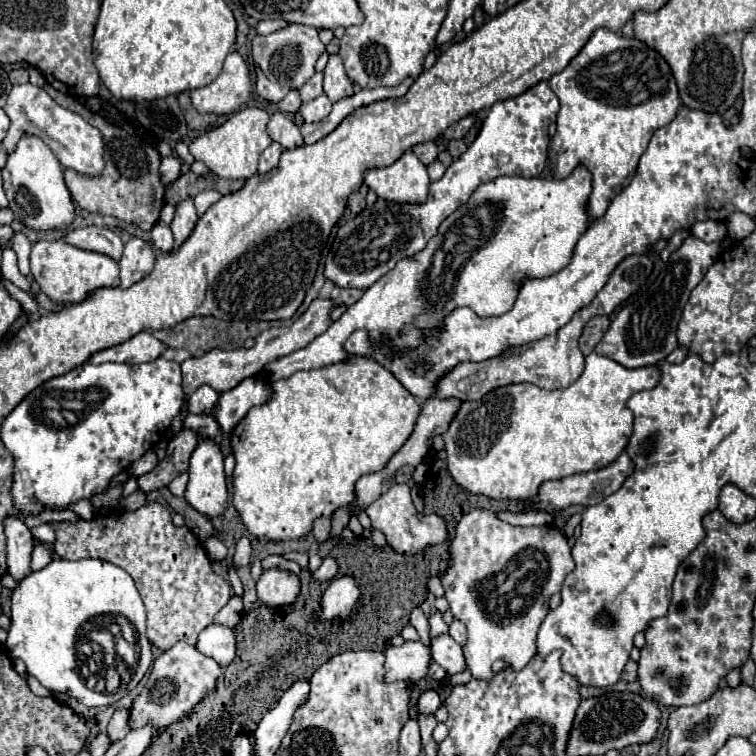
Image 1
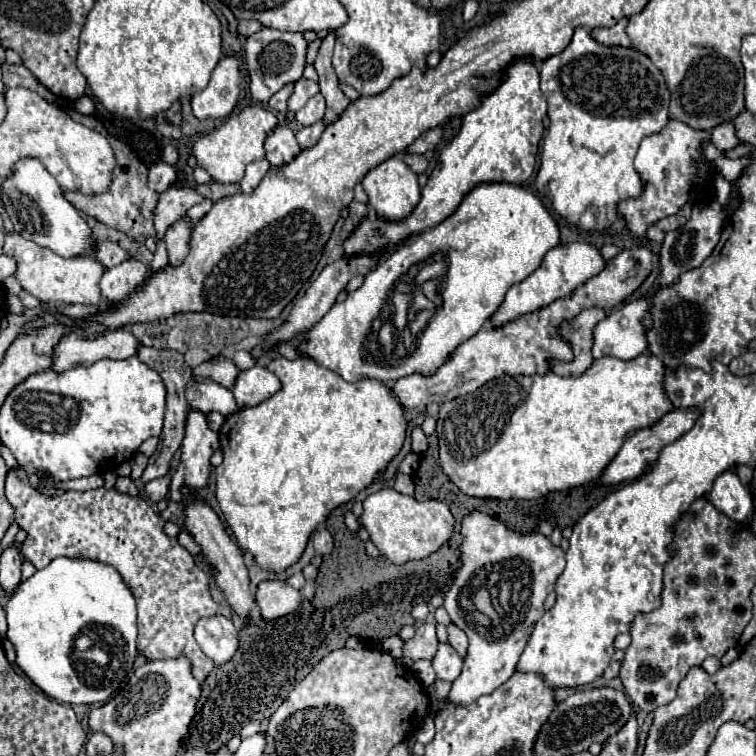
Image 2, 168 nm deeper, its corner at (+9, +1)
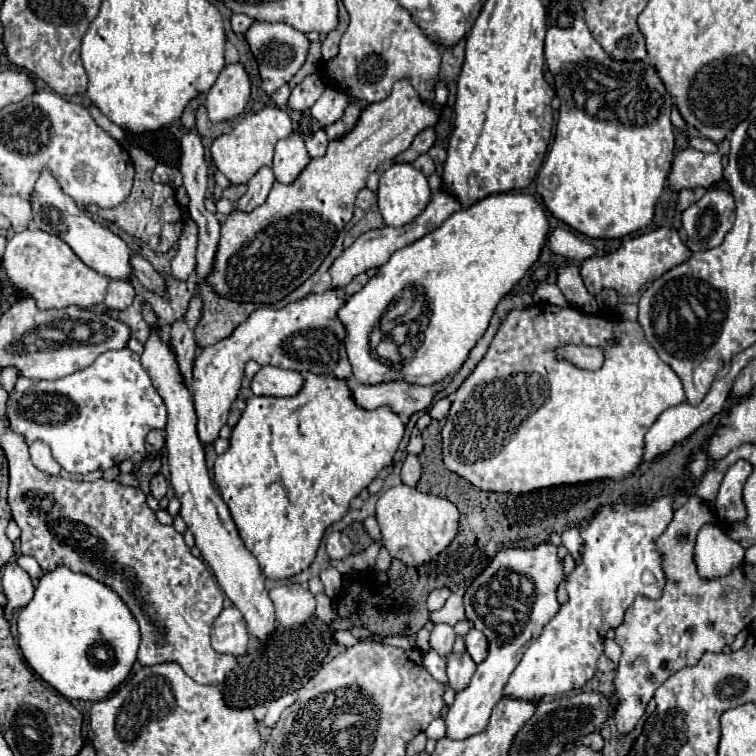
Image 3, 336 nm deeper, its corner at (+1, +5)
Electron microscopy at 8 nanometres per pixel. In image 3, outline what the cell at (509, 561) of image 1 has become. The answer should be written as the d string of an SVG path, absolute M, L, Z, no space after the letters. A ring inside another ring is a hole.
M542 543L536 549L498 551L492 563L466 589L466 615L474 623L474 627L488 637L490 653L476 667L470 685L464 691L456 693L456 701L444 717L446 737L466 739L486 729L490 713L502 699L502 689L510 673L520 663L526 645L538 639L544 625L558 613L560 603L556 601L556 589L562 579L564 571L562 561L556 555L556 547L550 543Z

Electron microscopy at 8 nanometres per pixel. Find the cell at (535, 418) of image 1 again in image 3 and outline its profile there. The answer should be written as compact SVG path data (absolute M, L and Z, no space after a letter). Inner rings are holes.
M542 303L542 305L534 305L528 309L520 309L520 311L514 309L502 321L502 325L500 325L496 337L492 339L482 361L476 365L476 369L466 377L466 381L458 387L458 391L452 397L452 409L448 413L446 425L442 427L444 465L482 491L506 491L506 493L528 493L534 489L544 489L544 487L554 487L554 485L570 485L570 483L586 483L586 481L596 481L596 479L626 479L642 463L646 431L654 425L654 421L660 417L662 411L666 411L674 405L680 405L684 401L686 401L686 395L684 395L680 377L648 345L648 341L642 335L642 329L636 321L616 319L608 311L588 315L572 305L558 307L558 305ZM566 343L604 343L604 367L600 371L586 371L566 359L560 359L556 355L556 349Z

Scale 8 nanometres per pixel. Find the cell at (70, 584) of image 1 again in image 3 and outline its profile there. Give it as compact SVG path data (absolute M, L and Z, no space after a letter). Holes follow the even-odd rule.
M58 567L40 577L34 599L20 611L18 643L28 665L66 699L100 701L128 677L136 661L140 631L110 587Z

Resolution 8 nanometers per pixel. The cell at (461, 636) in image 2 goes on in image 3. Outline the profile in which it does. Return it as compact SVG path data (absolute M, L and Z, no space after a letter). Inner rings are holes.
M470 629L470 633L466 635L466 649L476 663L482 663L488 655L488 641L484 633L478 629Z

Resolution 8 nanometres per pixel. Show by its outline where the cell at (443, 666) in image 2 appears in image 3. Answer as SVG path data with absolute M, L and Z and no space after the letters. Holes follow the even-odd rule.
M468 653L464 655L450 655L448 657L448 687L452 687L454 691L462 691L466 689L466 685L470 683L474 671L476 671L476 663L472 661L472 657Z

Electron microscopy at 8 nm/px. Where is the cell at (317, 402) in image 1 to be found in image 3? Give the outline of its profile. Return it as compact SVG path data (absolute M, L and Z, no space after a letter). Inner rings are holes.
M306 373L304 375L304 387L298 395L294 397L286 397L286 399L280 399L280 397L252 397L248 399L248 407L246 411L242 413L240 421L236 423L236 427L232 429L232 437L230 437L230 447L226 453L218 455L216 461L214 461L214 483L218 485L218 491L222 495L222 499L226 501L228 509L230 509L230 515L236 523L236 529L246 545L246 549L258 559L260 563L260 569L262 573L268 577L268 579L274 579L274 581L280 581L280 579L288 579L292 575L298 575L300 571L308 569L310 563L314 561L316 557L316 549L324 537L324 531L338 519L342 519L350 507L350 501L364 489L372 483L372 479L380 473L380 469L388 463L392 463L394 455L396 455L396 449L400 445L404 437L404 423L402 419L390 411L390 407L378 407L374 411L364 411L360 409L354 399L352 399L352 393L346 385L346 381L340 381L336 377L322 377L322 375L314 375L314 373Z

